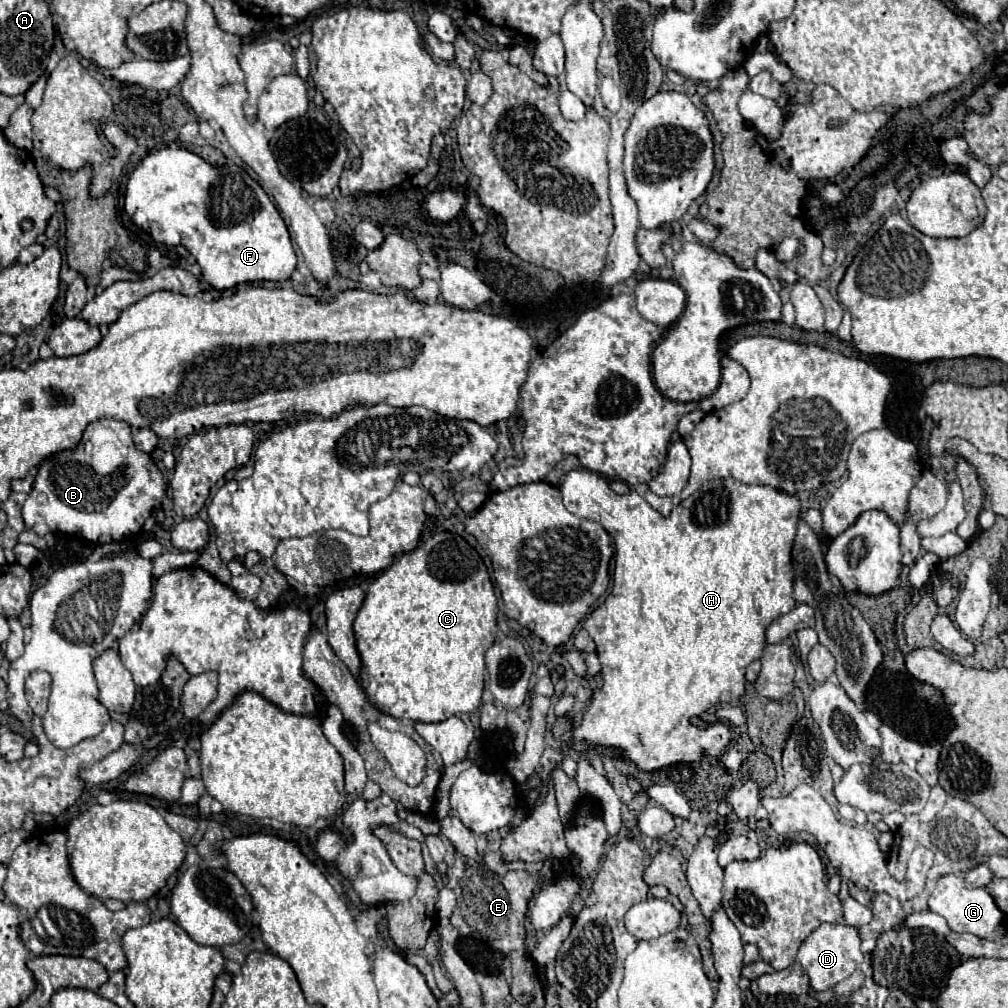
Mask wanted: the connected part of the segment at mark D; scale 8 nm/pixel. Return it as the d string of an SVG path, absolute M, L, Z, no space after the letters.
M821 923L797 949L797 959L795 959L803 971L809 977L811 989L813 991L827 991L835 987L839 981L847 979L861 963L863 963L863 953L861 953L861 937L857 927L849 925L833 925L833 923Z

